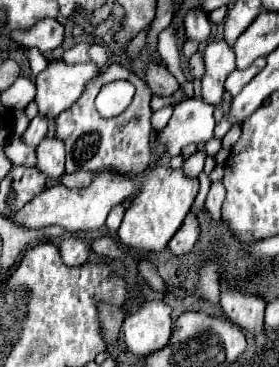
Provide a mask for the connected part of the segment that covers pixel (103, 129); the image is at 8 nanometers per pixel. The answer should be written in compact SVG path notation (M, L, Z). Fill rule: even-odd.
M113 62L109 64L97 82L85 90L81 100L77 100L69 110L65 110L61 116L57 116L55 130L57 138L63 140L65 150L67 150L67 160L65 160L65 172L73 174L79 170L97 170L97 168L115 168L125 174L141 174L149 166L151 160L151 150L149 150L149 134L151 134L151 94L149 88L141 78L137 78L133 72L123 68L121 64ZM119 78L129 78L129 82L135 86L135 96L129 108L115 116L115 118L101 118L95 110L95 96L99 94L101 86L119 80Z

